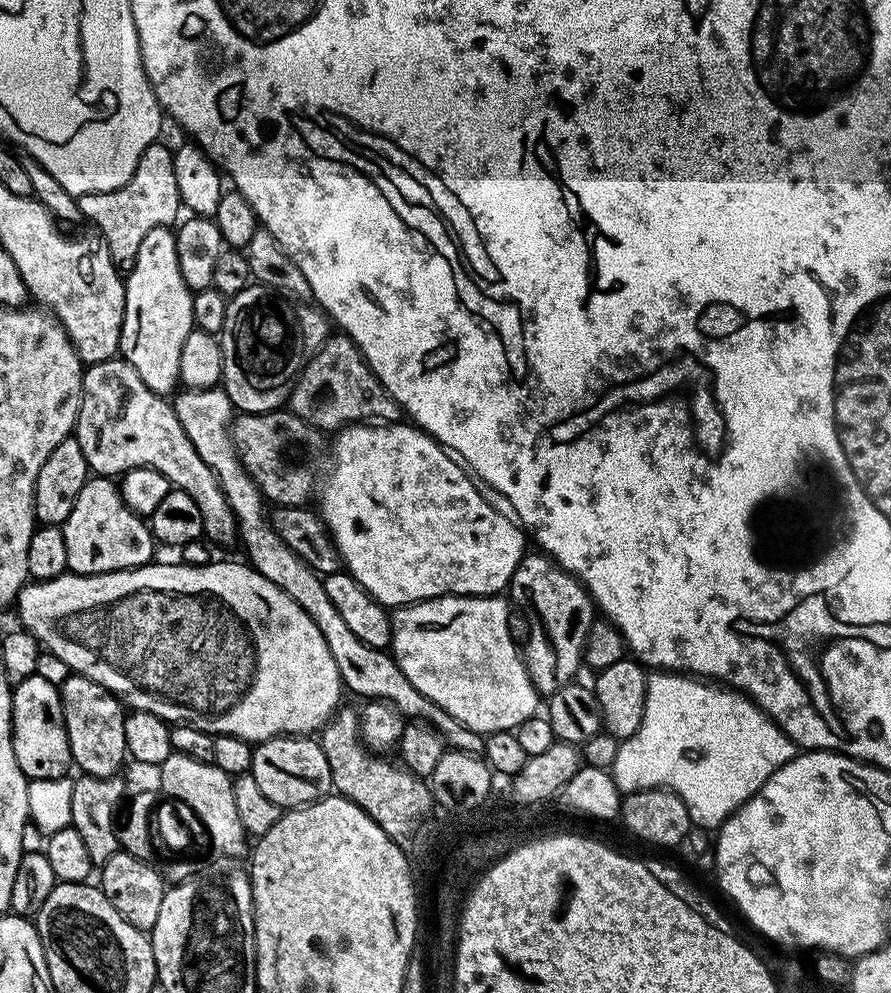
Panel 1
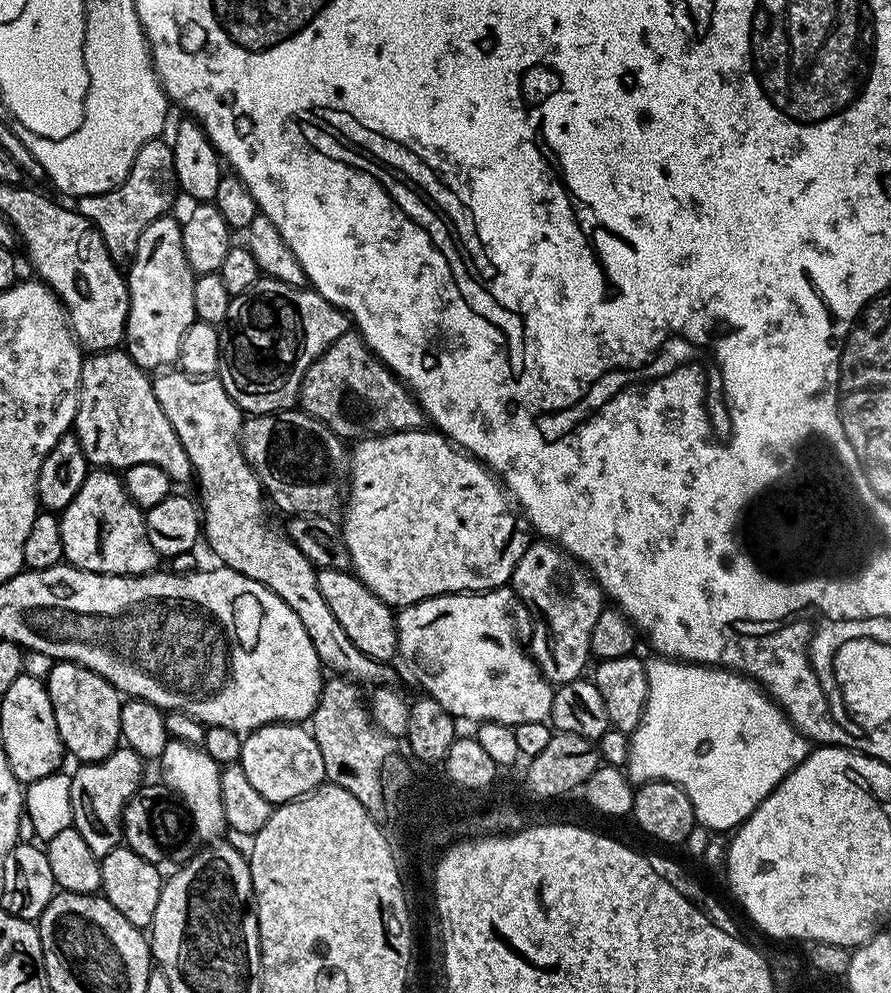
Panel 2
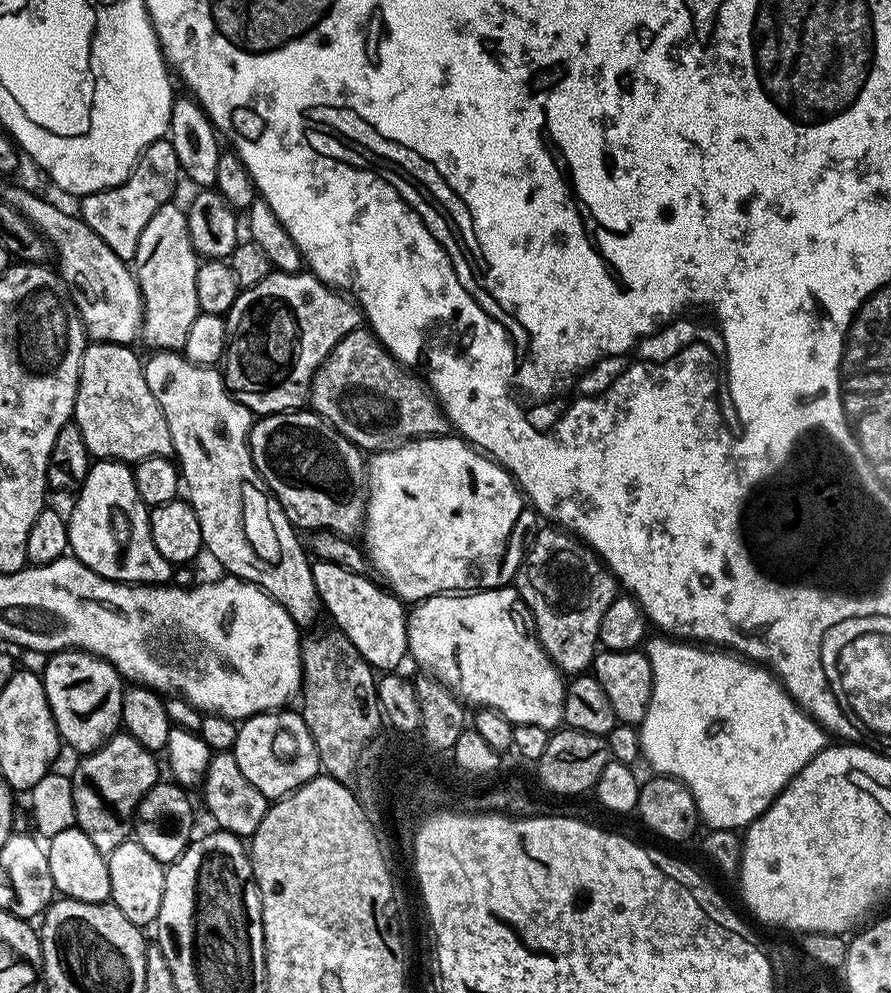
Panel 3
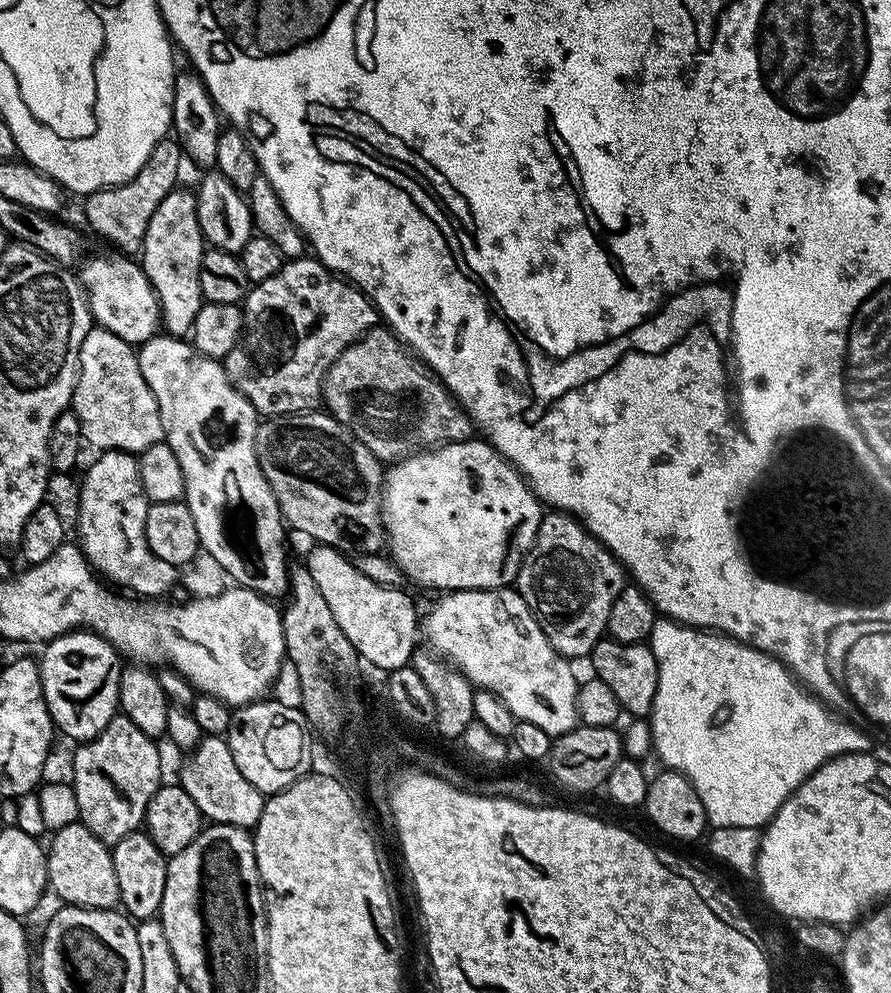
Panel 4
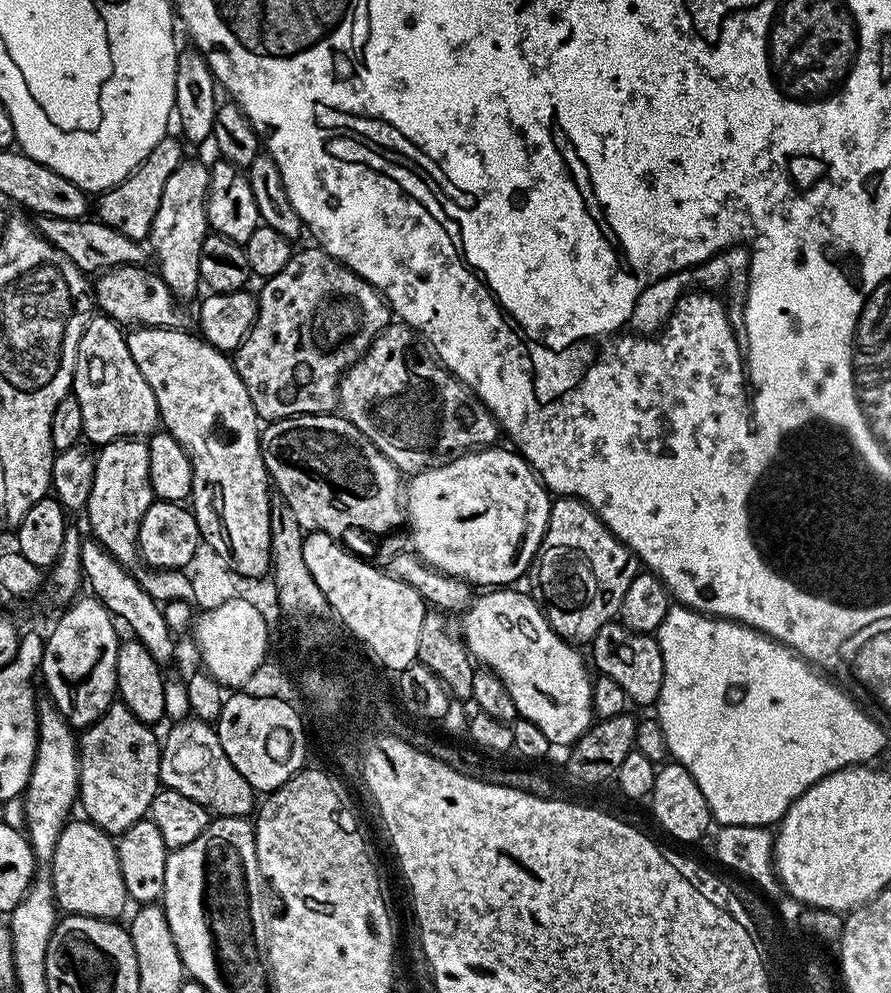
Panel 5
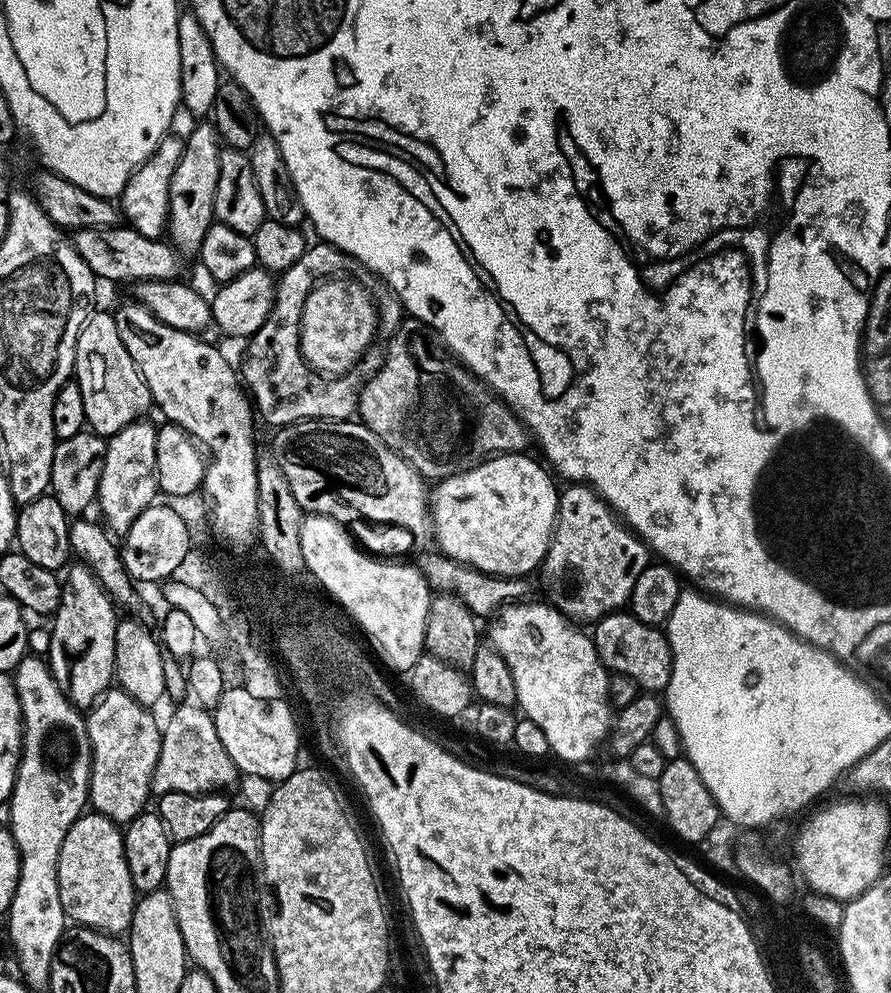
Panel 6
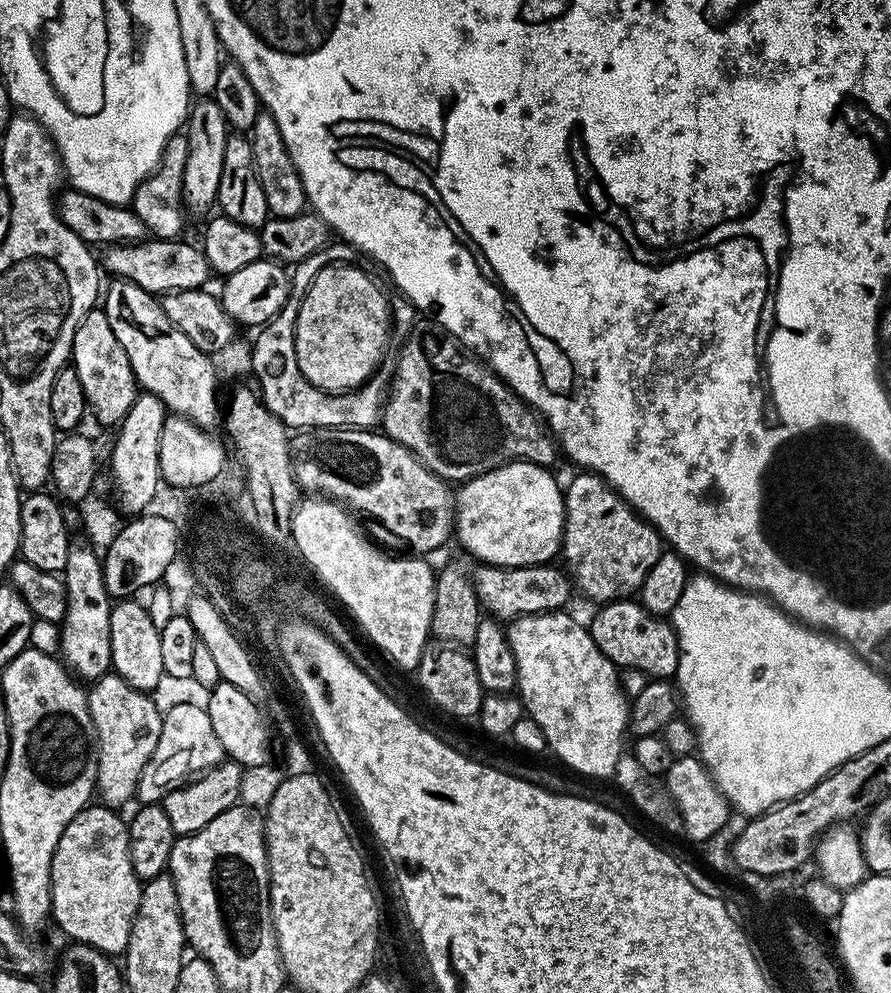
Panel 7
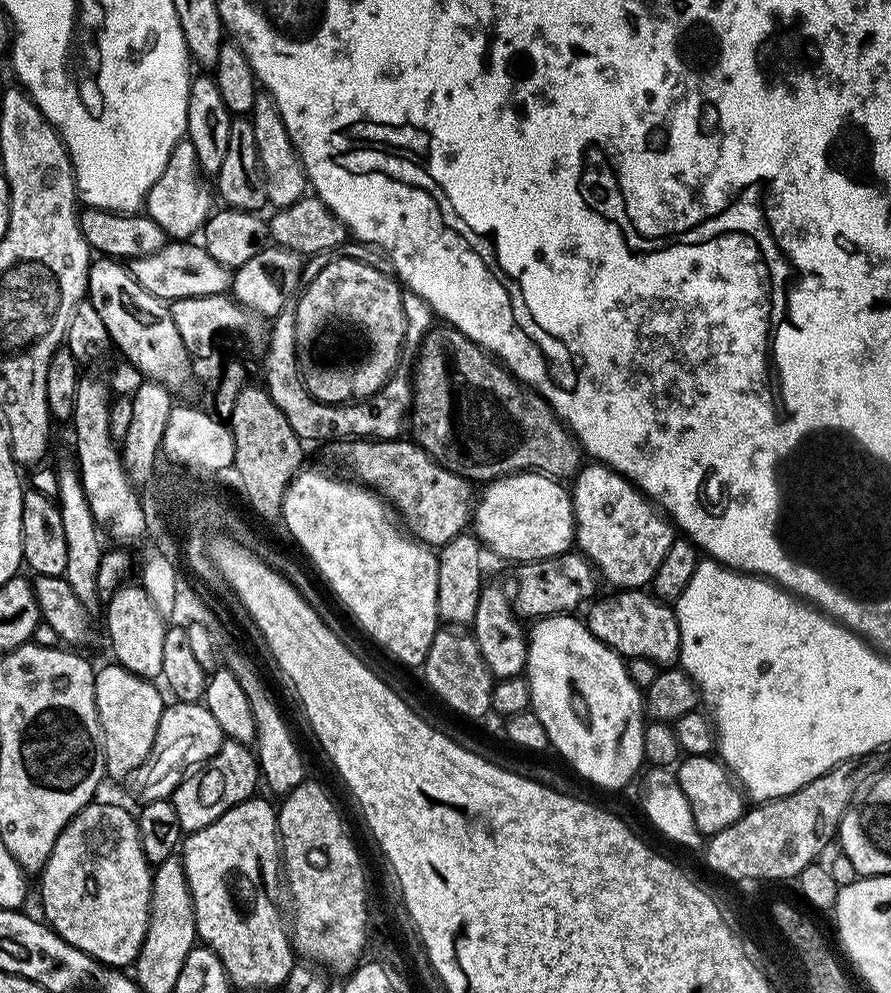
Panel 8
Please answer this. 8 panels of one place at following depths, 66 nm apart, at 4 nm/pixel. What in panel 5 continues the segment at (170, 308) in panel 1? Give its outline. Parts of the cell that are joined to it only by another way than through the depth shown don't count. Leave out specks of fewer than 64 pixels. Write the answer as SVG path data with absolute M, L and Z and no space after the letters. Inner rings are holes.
M181 159L179 166L166 178L166 186L162 190L162 202L158 202L158 210L154 214L152 229L148 232L147 243L150 252L160 259L158 271L161 278L170 286L178 298L192 296L201 291L198 258L202 254L202 242L208 235L208 178L210 168L200 160Z

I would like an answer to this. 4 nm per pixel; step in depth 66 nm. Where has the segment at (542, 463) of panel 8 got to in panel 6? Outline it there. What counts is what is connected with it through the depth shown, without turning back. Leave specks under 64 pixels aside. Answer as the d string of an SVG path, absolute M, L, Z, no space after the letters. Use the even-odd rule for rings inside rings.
M411 318L405 319L400 325L400 329L390 337L387 341L388 353L384 356L384 361L380 364L380 369L369 378L358 392L358 420L359 423L365 424L367 428L375 434L380 441L386 446L390 446L390 450L394 450L394 454L398 454L404 459L410 467L420 473L428 482L439 482L445 480L448 476L453 476L459 472L465 472L467 468L473 468L476 464L480 464L485 458L490 456L499 456L510 452L523 453L527 444L530 444L530 437L524 423L521 422L512 409L499 399L495 392L492 391L488 385L483 384L477 376L472 375L455 356L449 352L444 345L437 332L432 328L427 328L421 320L414 320Z

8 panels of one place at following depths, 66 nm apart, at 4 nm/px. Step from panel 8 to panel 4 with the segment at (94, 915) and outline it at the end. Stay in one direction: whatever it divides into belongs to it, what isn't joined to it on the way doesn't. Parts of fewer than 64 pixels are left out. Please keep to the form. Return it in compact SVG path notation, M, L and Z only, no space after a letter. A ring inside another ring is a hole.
M79 822L55 829L52 845L46 848L48 857L48 887L51 895L56 895L60 902L73 908L110 908L115 909L120 902L118 878L114 875L114 862L109 845L103 844L85 824Z

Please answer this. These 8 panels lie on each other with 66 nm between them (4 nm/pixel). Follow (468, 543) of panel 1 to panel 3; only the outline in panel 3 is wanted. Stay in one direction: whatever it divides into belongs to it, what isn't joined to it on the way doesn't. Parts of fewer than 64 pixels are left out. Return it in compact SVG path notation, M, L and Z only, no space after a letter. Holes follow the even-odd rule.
M456 434L447 436L425 436L422 440L411 440L399 444L397 448L388 448L384 452L371 453L368 465L368 511L362 525L362 547L368 554L373 571L390 589L393 596L399 596L405 602L419 602L429 596L441 594L463 594L469 590L485 588L503 588L513 583L526 551L526 536L516 529L520 515L526 509L526 500L512 474L497 464L491 456L475 449L467 440Z

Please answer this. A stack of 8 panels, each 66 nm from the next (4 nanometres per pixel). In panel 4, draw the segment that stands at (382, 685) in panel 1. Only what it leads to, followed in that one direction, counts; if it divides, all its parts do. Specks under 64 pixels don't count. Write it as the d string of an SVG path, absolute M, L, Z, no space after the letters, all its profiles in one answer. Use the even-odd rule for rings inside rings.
M167 334L152 336L145 344L139 345L138 366L142 370L142 378L146 378L146 386L150 386L150 390L154 394L154 402L158 402L158 414L162 418L162 430L164 431L163 443L168 444L170 450L174 450L174 458L178 458L178 466L182 468L184 503L190 510L190 514L193 515L201 549L213 556L229 574L231 581L234 581L239 587L253 588L255 592L267 594L272 598L277 598L276 596L280 595L283 597L290 588L290 563L288 564L288 552L284 549L286 525L280 515L280 507L276 501L276 496L272 492L270 482L266 482L266 474L262 474L262 466L258 462L258 454L256 453L258 413L256 407L232 385L227 367L221 361L212 360L209 356L202 355L196 349L196 345L187 339Z

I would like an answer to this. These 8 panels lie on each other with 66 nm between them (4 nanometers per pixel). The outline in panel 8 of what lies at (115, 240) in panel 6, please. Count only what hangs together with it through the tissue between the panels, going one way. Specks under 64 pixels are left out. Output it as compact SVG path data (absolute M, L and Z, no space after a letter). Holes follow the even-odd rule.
M167 242L156 252L130 260L132 276L154 298L165 302L182 298L202 298L210 294L225 295L232 287L232 272L222 262L210 258L200 242Z

